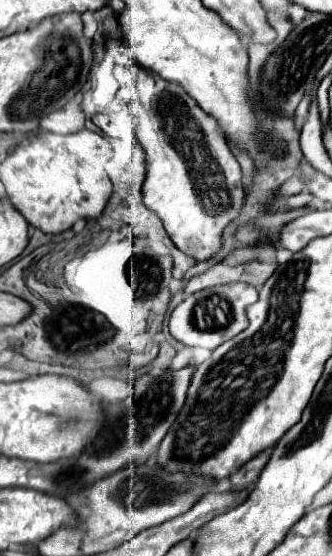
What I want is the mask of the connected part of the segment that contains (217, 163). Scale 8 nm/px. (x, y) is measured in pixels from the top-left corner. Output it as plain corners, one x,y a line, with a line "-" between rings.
109,40
107,52
111,54
111,58
115,58
115,76
117,80
121,80
119,96
125,110
133,118
135,132
147,154
147,178
143,184
143,202
163,220
167,234
181,252
189,254
197,262
211,260
223,246
225,226
239,216
245,200
239,162
235,160
233,152
227,146
227,140
219,132
217,122
209,114
205,114
181,86
171,84
163,80
159,74
153,74
151,70
139,66
133,60
131,50
121,40

